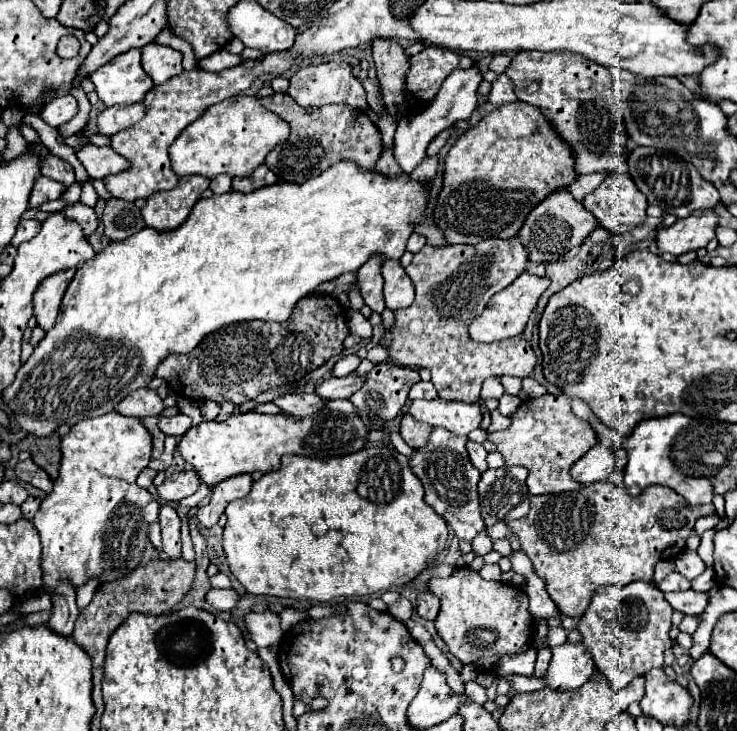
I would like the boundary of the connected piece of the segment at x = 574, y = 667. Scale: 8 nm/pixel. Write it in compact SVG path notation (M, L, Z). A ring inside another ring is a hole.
M565 642L561 646L551 648L551 652L553 652L553 658L551 658L549 670L545 672L547 688L573 690L583 686L595 672L593 658L583 642L577 642L577 644Z

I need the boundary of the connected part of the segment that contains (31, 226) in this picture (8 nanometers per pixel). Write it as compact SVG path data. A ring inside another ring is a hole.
M21 220L19 230L17 230L17 234L13 236L13 240L11 240L11 246L17 248L21 242L33 238L33 236L39 232L39 228L41 228L41 222L37 222L37 220Z

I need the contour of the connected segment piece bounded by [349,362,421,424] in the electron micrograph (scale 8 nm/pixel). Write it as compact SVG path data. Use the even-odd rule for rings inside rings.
M381 362L367 374L365 386L355 392L349 400L361 410L363 420L369 424L369 418L383 418L393 420L415 382L419 382L419 374L413 368L397 366L391 362Z

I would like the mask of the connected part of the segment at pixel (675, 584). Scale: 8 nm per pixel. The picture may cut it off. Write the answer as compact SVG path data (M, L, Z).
M671 572L667 574L659 584L655 584L661 592L675 592L675 590L689 590L691 584L689 580L685 580L679 572Z

